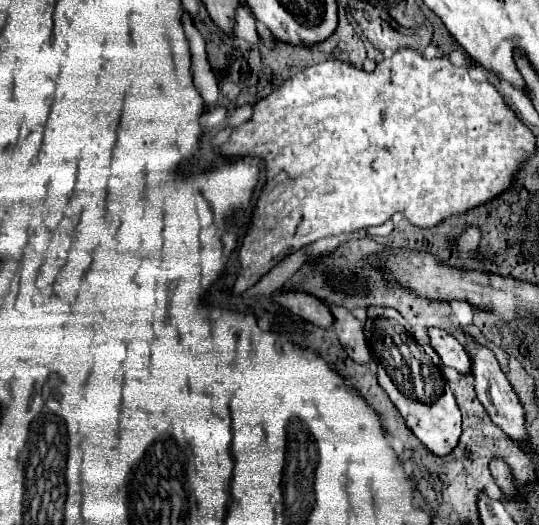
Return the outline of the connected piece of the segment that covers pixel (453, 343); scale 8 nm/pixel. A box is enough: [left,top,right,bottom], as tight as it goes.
[428,327,472,375]

